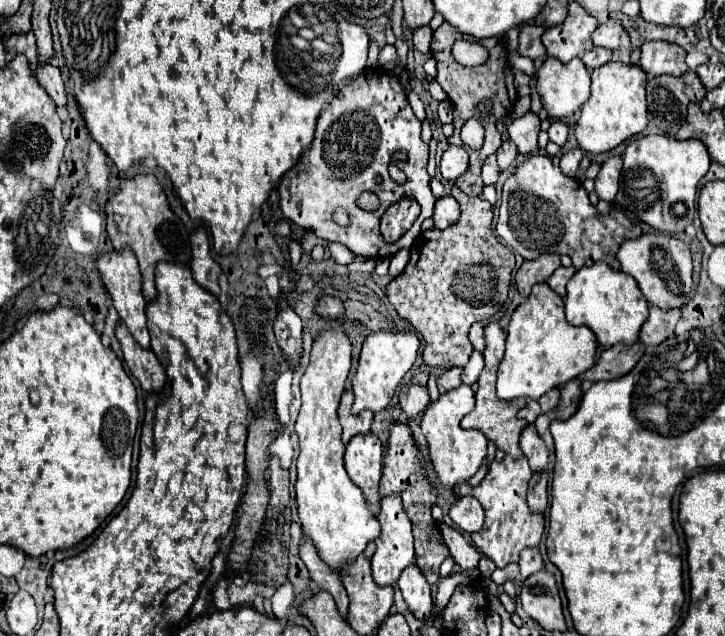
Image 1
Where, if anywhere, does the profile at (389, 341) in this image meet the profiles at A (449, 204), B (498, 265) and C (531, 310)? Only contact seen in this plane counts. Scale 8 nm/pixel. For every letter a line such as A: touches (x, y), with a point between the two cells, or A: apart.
A: apart
B: touches (417, 333)
C: apart

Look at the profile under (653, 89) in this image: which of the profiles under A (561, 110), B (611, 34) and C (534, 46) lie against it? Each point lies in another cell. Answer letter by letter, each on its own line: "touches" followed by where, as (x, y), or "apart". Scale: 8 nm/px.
A: apart
B: apart
C: apart

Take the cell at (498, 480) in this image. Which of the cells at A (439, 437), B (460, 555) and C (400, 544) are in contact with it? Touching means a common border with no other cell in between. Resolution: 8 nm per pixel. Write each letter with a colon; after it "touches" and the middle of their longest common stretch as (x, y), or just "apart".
A: touches (458, 483)
B: touches (477, 548)
C: apart

